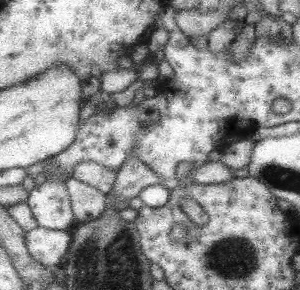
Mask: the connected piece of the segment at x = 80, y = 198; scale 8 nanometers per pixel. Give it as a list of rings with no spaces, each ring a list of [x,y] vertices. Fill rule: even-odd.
[[[72,177],[69,180],[69,188],[72,192],[75,214],[80,223],[98,219],[108,209],[109,196],[98,187]]]

